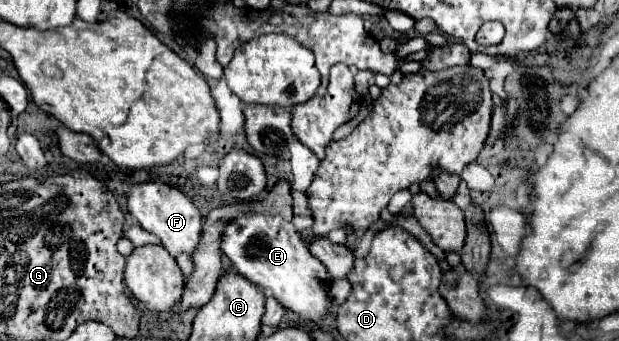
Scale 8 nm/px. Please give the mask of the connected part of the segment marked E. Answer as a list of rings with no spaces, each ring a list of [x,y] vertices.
[[[262,215],[236,217],[224,229],[222,251],[240,275],[278,299],[284,309],[316,325],[328,319],[330,275],[326,273],[324,263],[310,253],[308,245],[302,241],[292,223]]]

